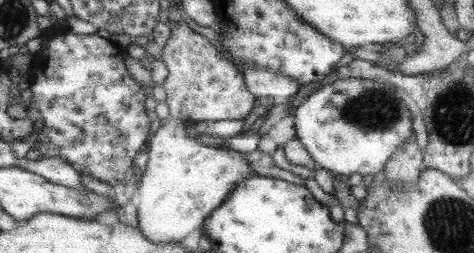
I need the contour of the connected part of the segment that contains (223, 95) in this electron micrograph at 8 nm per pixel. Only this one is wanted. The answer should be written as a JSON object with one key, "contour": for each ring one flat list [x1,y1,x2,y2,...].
{"contour":[[184,21,170,29,169,39,161,52,167,69,162,87,165,92,169,117,193,122,217,120,244,120,251,112,256,97,247,90,243,75,233,62,225,60,211,42,197,34]]}

